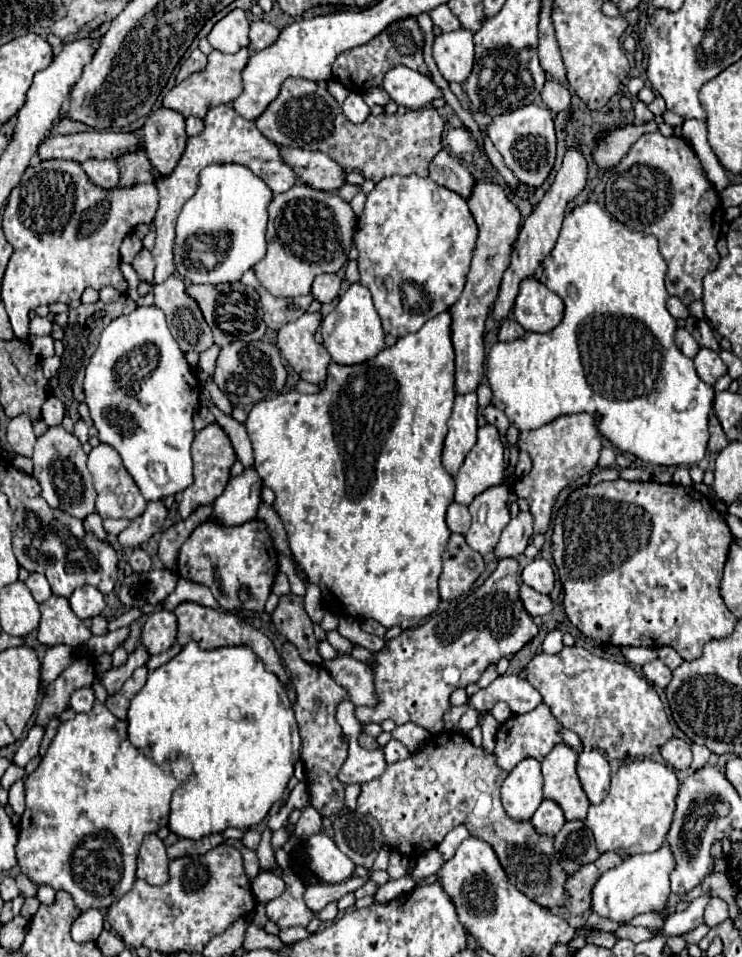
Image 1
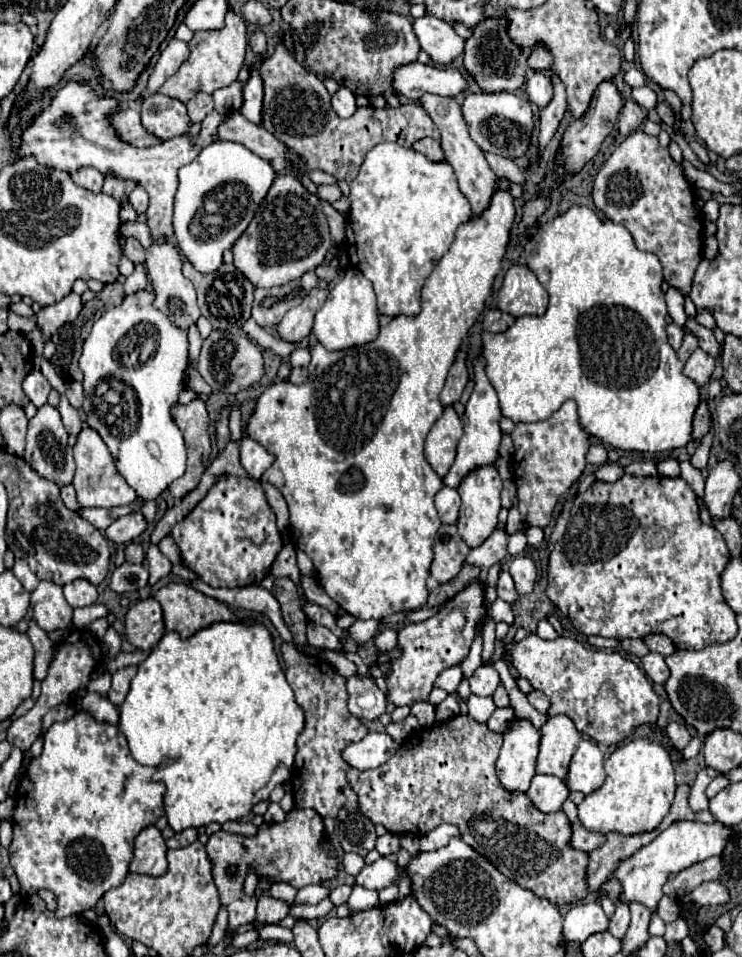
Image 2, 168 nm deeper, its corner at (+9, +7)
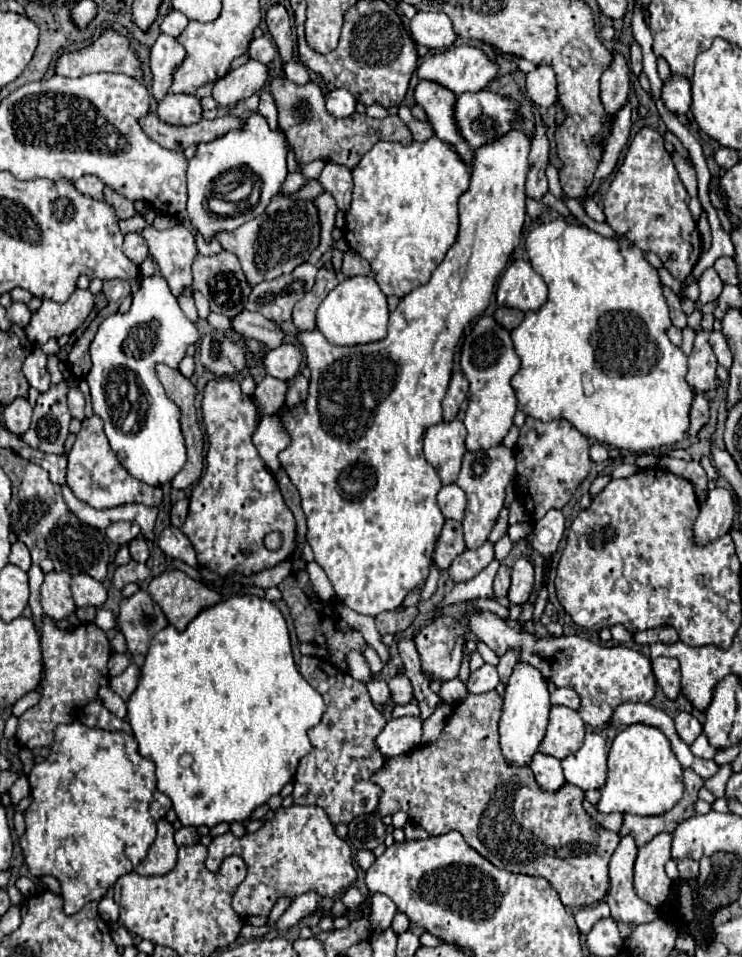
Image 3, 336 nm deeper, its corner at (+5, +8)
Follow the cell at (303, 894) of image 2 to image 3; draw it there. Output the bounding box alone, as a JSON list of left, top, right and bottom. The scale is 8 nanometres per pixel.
[277,892,321,930]

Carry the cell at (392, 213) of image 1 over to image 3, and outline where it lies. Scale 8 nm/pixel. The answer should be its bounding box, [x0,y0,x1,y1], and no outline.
[343,136,471,298]

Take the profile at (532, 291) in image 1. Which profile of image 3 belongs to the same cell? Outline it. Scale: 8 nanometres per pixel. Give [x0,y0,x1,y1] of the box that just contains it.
[497,260,547,312]

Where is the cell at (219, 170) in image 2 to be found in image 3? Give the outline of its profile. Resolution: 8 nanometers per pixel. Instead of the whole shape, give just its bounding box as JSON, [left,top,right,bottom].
[187,114,287,242]

